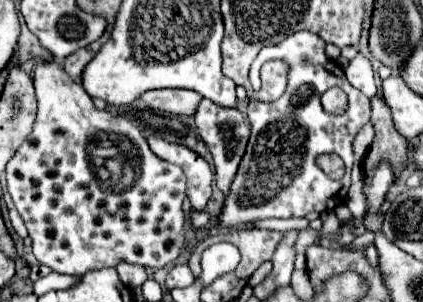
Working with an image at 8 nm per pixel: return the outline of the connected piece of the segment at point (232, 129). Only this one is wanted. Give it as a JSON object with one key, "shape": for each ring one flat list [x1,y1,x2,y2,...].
{"shape":[[203,100,199,104,199,110,194,115,195,124,201,134,201,140,207,144,211,156,213,156,213,164,215,164,215,184,217,188,227,194,231,188,231,182,237,174,239,162,245,154,245,146,249,140,249,120,245,118,245,114,237,112,237,110,223,110,221,106]]}

